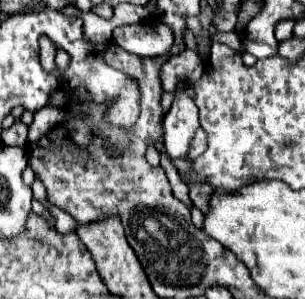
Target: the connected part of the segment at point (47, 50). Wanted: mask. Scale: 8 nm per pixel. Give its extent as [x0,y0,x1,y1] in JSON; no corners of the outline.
[40,38,56,72]

